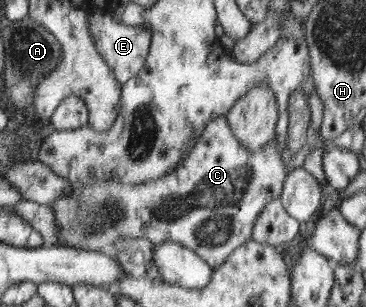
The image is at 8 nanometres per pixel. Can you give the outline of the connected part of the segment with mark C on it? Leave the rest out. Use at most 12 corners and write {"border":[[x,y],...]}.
{"border":[[225,116],[174,173],[73,184],[57,244],[177,241],[213,269],[289,170]]}

